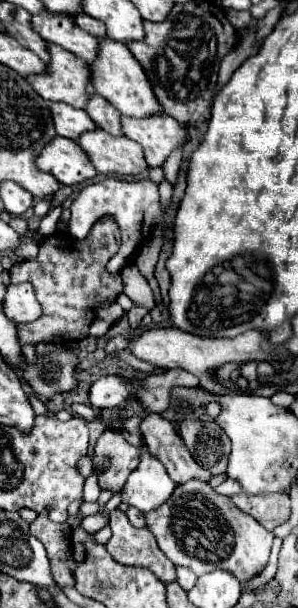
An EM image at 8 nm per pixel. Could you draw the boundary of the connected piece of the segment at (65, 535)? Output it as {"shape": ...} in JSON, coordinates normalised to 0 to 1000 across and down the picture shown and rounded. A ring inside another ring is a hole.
{"shape":[[[124,847],[124,854],[104,860],[104,880],[124,883],[158,903],[191,969],[211,972],[218,965],[252,965],[245,942],[225,929],[225,903],[238,900],[238,867],[225,860],[178,860],[164,857],[164,850]]]}

